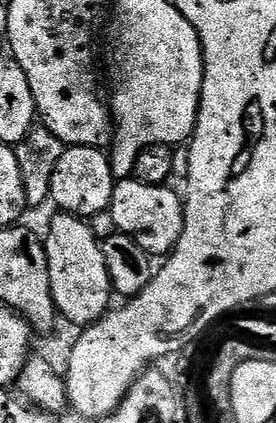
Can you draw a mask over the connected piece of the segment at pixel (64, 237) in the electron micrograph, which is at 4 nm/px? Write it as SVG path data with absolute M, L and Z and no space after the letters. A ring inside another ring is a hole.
M57 212L55 216L48 225L48 237L43 238L43 243L50 271L50 291L57 314L72 325L95 325L109 312L111 305L108 304L114 300L110 271L106 271L104 262L104 250L101 242L91 233L87 220L62 212Z

